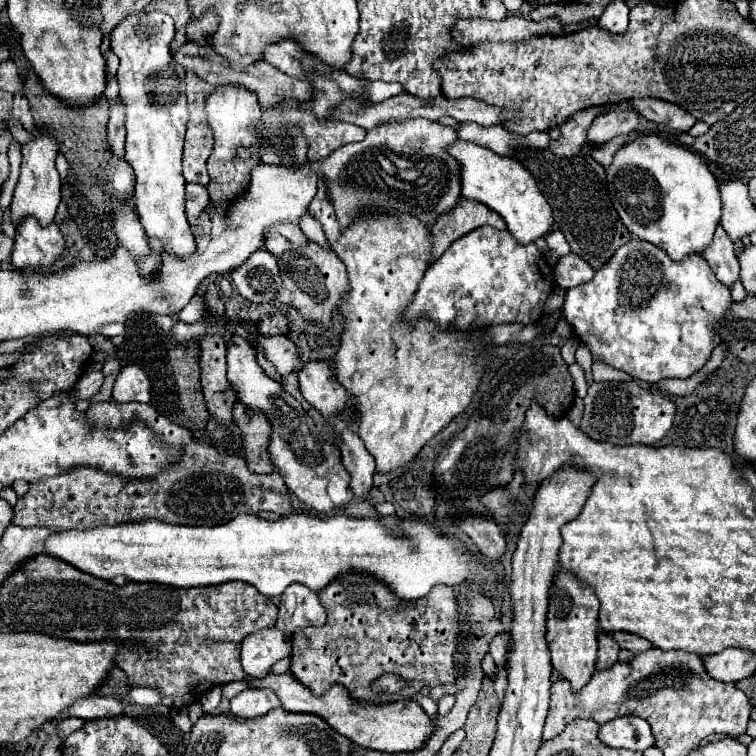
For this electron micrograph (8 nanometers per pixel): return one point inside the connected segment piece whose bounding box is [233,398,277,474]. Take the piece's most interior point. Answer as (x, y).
(255, 429)

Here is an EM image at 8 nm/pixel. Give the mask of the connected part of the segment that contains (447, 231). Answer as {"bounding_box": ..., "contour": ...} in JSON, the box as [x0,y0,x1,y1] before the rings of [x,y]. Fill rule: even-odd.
{"bounding_box":[433,200,505,260],"contour":[[[457,200],[457,204],[445,212],[445,216],[439,216],[433,224],[433,256],[435,260],[453,244],[457,238],[465,236],[467,232],[479,228],[479,226],[493,226],[497,230],[505,230],[505,222],[497,212],[491,208],[485,208],[485,204],[477,200]]]}

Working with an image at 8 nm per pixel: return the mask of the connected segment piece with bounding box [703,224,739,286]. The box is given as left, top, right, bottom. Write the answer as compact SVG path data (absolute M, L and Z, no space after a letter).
M721 224L715 230L713 236L713 244L709 248L705 248L703 258L707 260L707 264L711 266L713 274L725 284L731 286L735 280L739 280L739 262L737 262L737 254L733 248L733 242L729 240L727 232L721 228Z

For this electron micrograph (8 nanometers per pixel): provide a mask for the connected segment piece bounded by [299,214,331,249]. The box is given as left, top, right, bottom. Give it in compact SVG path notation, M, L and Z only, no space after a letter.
M306 214L300 218L299 226L309 240L323 246L323 248L331 249L331 245L323 232L321 224L315 218Z

